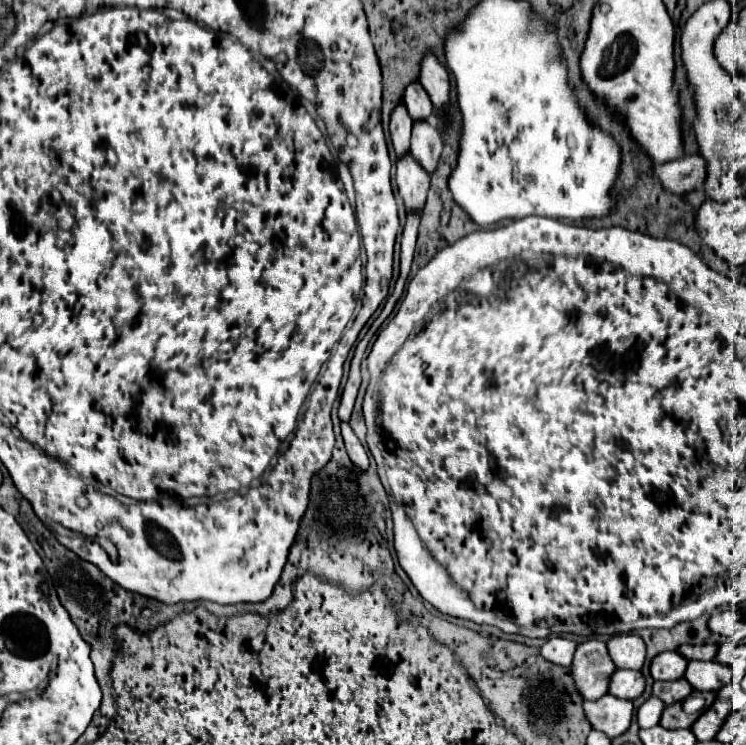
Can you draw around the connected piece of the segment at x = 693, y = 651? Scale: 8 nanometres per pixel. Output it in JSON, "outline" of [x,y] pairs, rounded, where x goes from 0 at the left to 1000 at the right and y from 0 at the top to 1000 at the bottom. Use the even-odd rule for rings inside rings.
{"outline":[[[940,864],[940,867],[910,867],[910,878],[921,886],[956,886],[961,878],[961,864]]]}

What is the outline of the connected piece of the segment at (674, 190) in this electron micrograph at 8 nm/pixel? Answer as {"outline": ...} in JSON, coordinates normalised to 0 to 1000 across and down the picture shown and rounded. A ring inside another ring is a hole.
{"outline":[[[916,209],[891,220],[878,220],[878,242],[899,260],[921,260],[940,250],[945,236],[945,215],[940,209]]]}

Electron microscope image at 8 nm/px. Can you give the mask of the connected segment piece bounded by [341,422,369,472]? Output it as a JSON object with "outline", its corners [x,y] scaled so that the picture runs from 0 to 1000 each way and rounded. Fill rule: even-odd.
{"outline":[[[465,566],[457,569],[457,577],[460,577],[460,591],[462,591],[462,601],[465,601],[465,609],[473,620],[473,626],[481,631],[481,634],[492,634],[495,628],[495,615],[492,615],[492,607],[487,601],[487,596],[481,593],[481,588],[473,583],[471,572]]]}

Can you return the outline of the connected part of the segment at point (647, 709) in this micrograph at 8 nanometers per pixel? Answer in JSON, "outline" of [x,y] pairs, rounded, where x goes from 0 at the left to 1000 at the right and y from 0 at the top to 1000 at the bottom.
{"outline":[[[873,934],[857,953],[854,953],[854,969],[857,969],[857,977],[873,977],[873,974],[881,974],[883,966],[886,966],[886,956],[889,956],[891,945]]]}

